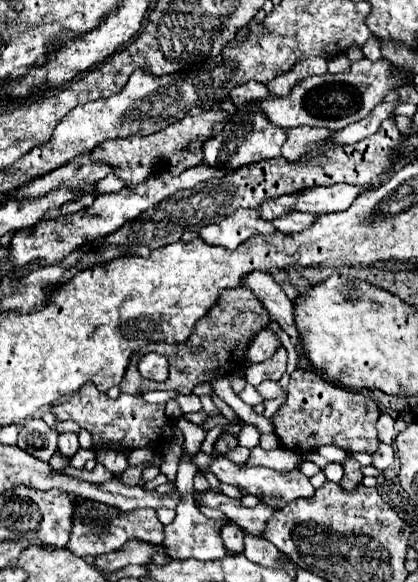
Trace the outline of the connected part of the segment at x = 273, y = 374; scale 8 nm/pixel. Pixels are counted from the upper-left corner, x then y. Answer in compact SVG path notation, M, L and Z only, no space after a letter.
M281 346L273 358L261 362L259 366L249 366L247 378L253 378L253 386L257 386L263 380L279 380L285 374L285 368L287 368L287 352Z

